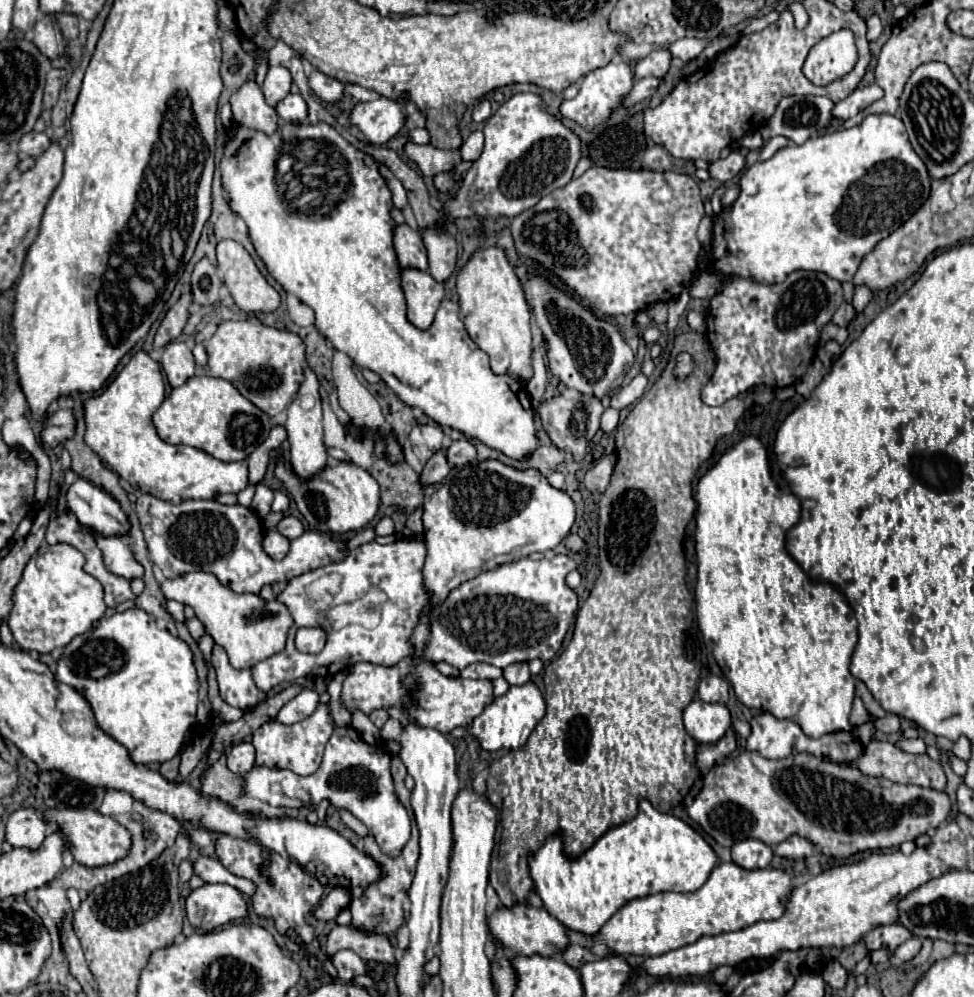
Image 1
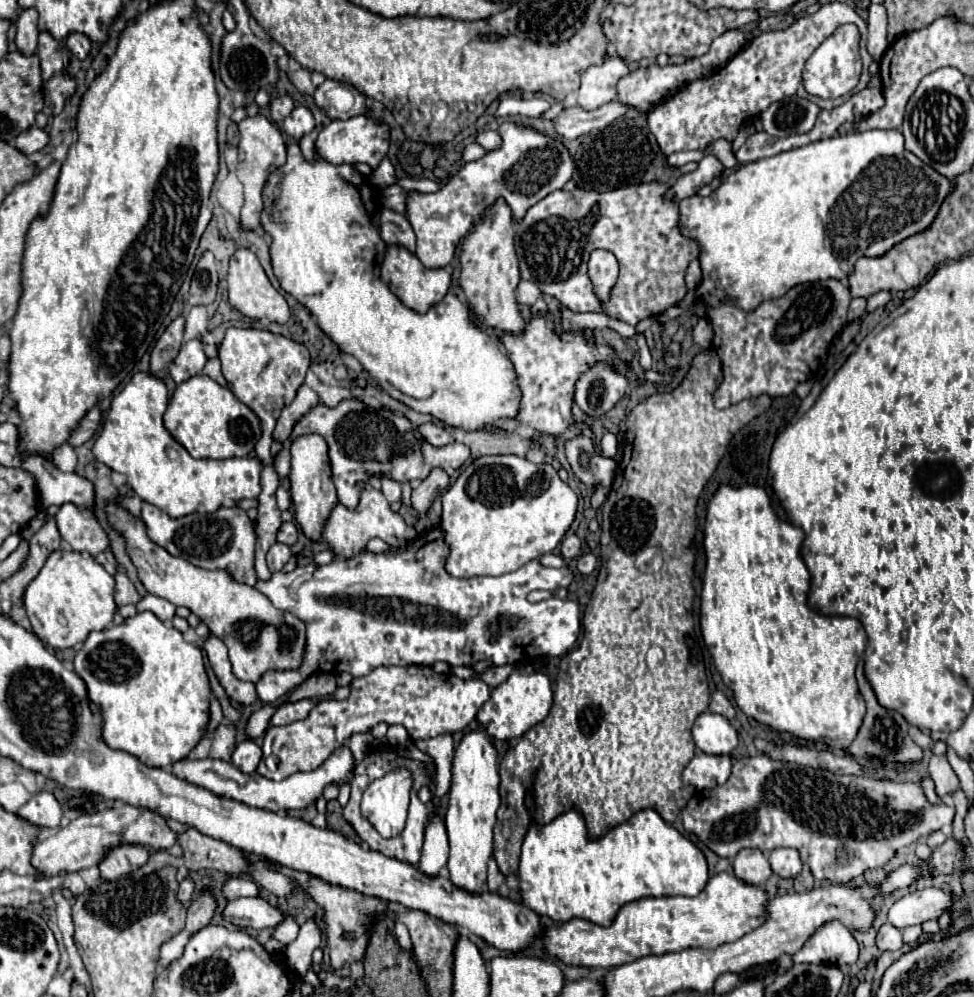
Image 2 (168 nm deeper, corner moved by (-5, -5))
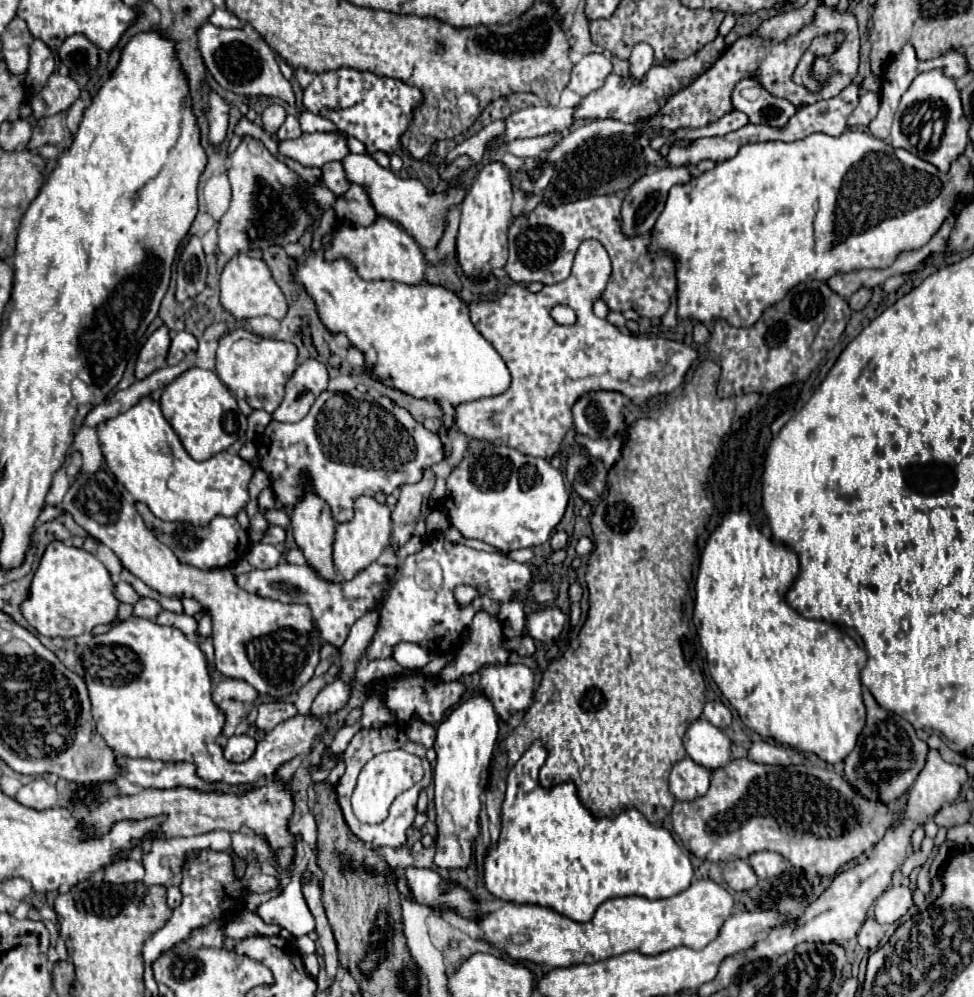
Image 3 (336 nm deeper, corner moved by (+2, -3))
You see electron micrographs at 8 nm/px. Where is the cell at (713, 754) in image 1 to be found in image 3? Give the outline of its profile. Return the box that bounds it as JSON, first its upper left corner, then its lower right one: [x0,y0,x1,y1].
[670,757,712,801]

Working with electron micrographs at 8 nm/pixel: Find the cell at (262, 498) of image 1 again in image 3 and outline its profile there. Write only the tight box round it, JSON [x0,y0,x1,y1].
[96,397,254,525]

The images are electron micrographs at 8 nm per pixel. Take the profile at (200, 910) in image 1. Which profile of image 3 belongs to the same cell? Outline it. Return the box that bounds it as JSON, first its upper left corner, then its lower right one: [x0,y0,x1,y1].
[256,835,322,937]

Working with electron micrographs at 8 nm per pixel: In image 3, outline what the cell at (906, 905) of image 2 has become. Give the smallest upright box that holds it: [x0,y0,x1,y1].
[876,887,914,925]

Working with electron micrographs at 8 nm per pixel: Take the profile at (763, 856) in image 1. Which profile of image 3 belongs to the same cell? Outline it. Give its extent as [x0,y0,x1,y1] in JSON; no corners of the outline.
[724,859,758,891]

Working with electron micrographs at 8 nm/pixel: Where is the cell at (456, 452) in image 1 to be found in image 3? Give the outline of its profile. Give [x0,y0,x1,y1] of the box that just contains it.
[256,391,444,523]

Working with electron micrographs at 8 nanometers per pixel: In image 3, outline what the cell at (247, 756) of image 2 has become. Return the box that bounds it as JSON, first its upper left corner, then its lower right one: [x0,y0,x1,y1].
[224,735,256,763]

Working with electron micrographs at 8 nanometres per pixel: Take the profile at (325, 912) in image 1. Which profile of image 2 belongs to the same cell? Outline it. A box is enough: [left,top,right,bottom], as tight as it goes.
[287,921,321,975]

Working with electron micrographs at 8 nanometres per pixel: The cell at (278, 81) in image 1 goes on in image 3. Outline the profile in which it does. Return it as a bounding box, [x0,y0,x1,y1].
[262,105,286,133]

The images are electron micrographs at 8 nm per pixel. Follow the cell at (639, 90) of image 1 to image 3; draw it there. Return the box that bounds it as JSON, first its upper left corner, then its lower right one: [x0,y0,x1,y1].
[502,107,576,141]

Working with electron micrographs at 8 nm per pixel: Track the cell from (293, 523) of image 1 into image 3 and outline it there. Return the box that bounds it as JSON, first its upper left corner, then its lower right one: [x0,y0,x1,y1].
[264,525,286,545]

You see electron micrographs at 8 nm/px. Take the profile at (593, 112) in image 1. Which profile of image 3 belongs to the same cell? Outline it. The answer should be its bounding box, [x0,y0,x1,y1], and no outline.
[570,53,612,97]

